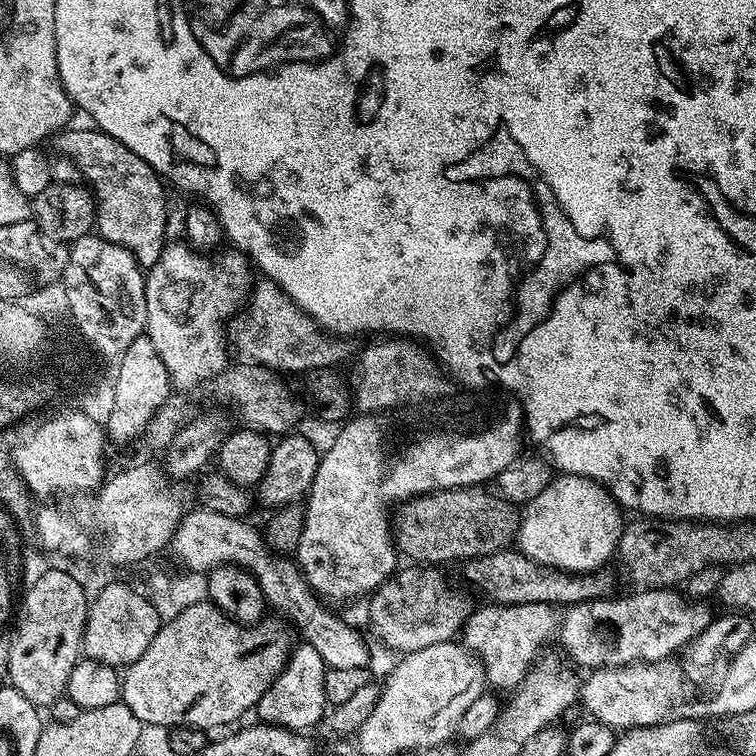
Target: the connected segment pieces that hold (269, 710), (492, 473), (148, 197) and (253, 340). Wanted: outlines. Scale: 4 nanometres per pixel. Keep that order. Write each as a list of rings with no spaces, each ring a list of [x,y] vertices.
[[[303,642],[297,643],[285,659],[284,669],[256,703],[255,715],[260,715],[257,717],[263,723],[274,728],[286,728],[290,732],[303,733],[308,730],[304,728],[315,729],[326,711],[327,698],[323,688],[325,671],[326,665],[322,662],[318,650]]]
[[[456,400],[453,402],[453,404],[440,404],[444,402],[428,402],[425,403],[423,406],[425,408],[420,408],[417,407],[415,410],[408,410],[403,413],[405,414],[404,417],[400,417],[400,414],[396,414],[393,416],[396,416],[393,418],[393,420],[384,420],[388,418],[381,418],[379,415],[372,414],[369,416],[360,416],[357,417],[356,419],[358,420],[353,420],[349,419],[347,423],[343,425],[340,429],[341,432],[337,434],[336,437],[333,438],[332,440],[332,445],[329,446],[328,449],[323,449],[321,458],[320,458],[320,465],[318,466],[318,470],[314,474],[314,482],[312,483],[312,489],[308,491],[307,497],[306,497],[306,503],[303,505],[303,510],[304,510],[304,525],[302,526],[302,538],[298,538],[298,546],[296,547],[295,553],[294,553],[294,563],[297,568],[300,569],[300,574],[301,576],[304,577],[304,582],[305,584],[308,585],[308,587],[312,590],[313,593],[325,605],[328,606],[334,606],[332,604],[344,604],[347,602],[347,600],[356,600],[359,598],[359,596],[364,596],[367,597],[369,594],[373,593],[376,591],[376,589],[380,588],[384,583],[389,580],[389,578],[394,575],[394,573],[397,571],[398,565],[396,565],[396,560],[398,561],[398,553],[394,547],[394,536],[393,533],[390,531],[390,509],[393,506],[399,505],[401,502],[406,501],[406,500],[411,500],[413,496],[427,496],[429,492],[445,492],[447,488],[470,488],[473,486],[484,486],[487,485],[487,480],[488,483],[495,481],[495,478],[499,472],[502,470],[506,470],[507,468],[512,467],[513,464],[517,463],[518,457],[521,455],[520,452],[520,432],[522,436],[522,412],[519,407],[515,403],[504,405],[504,404],[491,404],[490,401],[488,400],[476,400],[471,404],[470,401],[468,400]]]
[[[72,126],[67,130],[57,132],[54,137],[56,148],[66,159],[73,160],[77,170],[84,175],[83,183],[90,189],[96,201],[95,231],[104,240],[109,240],[125,248],[140,264],[141,269],[152,268],[154,262],[158,262],[160,252],[166,243],[166,216],[169,197],[164,194],[165,181],[145,160],[138,158],[138,154],[134,154],[132,150],[122,146],[122,142],[118,142],[118,138],[110,138],[110,134],[100,131],[95,126],[87,127],[75,128]]]
[[[267,278],[259,281],[261,284],[251,289],[246,307],[231,321],[230,340],[234,345],[234,352],[244,360],[249,360],[249,365],[256,368],[271,368],[273,372],[289,374],[298,372],[305,374],[315,368],[333,368],[342,363],[348,356],[349,341],[344,338],[337,338],[332,334],[322,334],[319,324],[315,324],[305,312],[300,311],[278,285]]]

